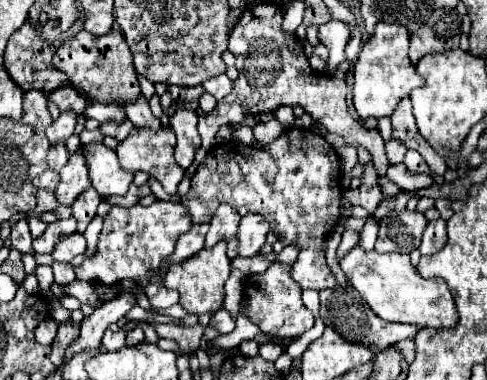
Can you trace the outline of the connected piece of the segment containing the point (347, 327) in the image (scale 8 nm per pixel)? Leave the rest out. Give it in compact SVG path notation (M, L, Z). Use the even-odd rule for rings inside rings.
M335 285L331 289L323 289L321 293L321 309L319 309L319 317L325 321L325 325L331 325L339 335L343 335L343 339L347 341L355 341L367 347L377 347L377 349L385 349L401 339L413 339L419 327L413 325L401 325L401 323L387 323L381 321L381 317L373 315L371 307L365 303L365 299L361 299L361 295L357 295L357 291L353 291L353 287L349 285Z

